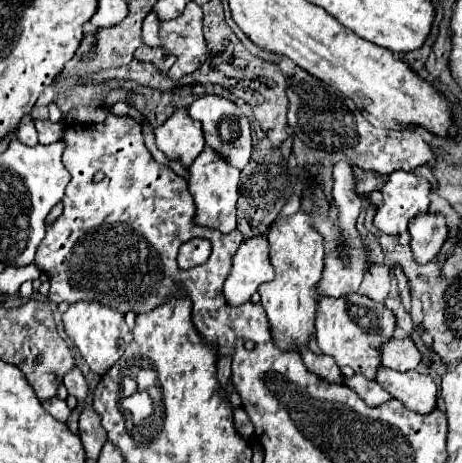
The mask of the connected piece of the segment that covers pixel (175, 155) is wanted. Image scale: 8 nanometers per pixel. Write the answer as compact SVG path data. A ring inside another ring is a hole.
M178 109L156 129L156 147L170 161L180 161L184 167L190 167L204 149L202 127L198 121L188 119L186 109Z

